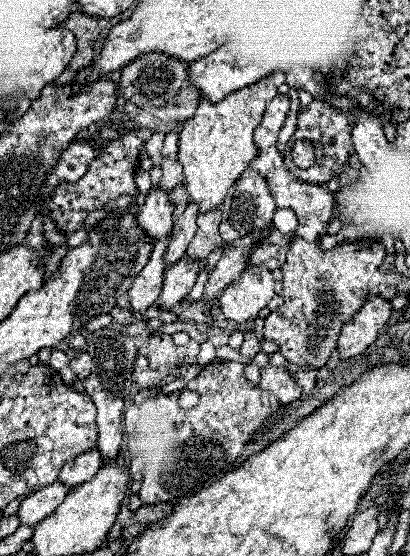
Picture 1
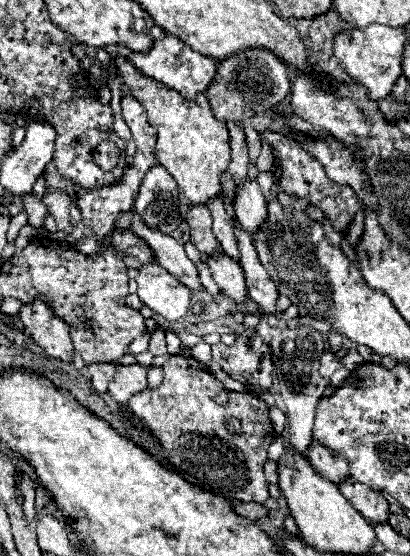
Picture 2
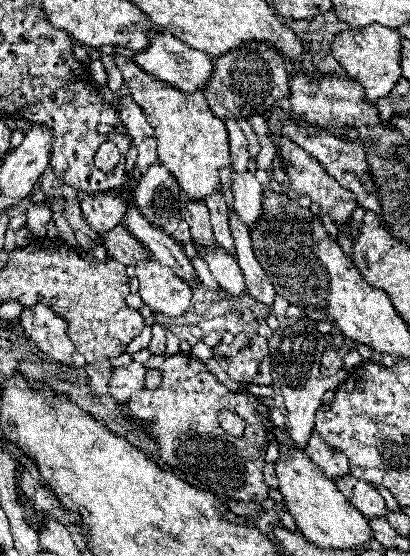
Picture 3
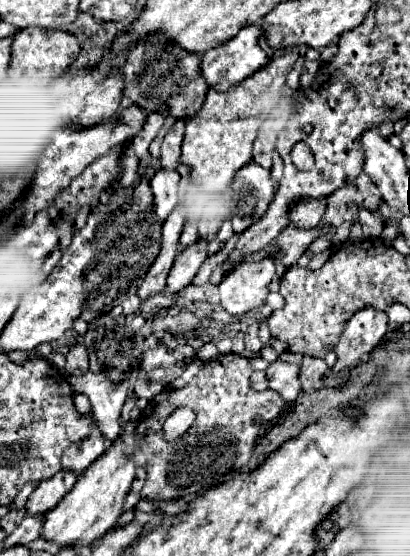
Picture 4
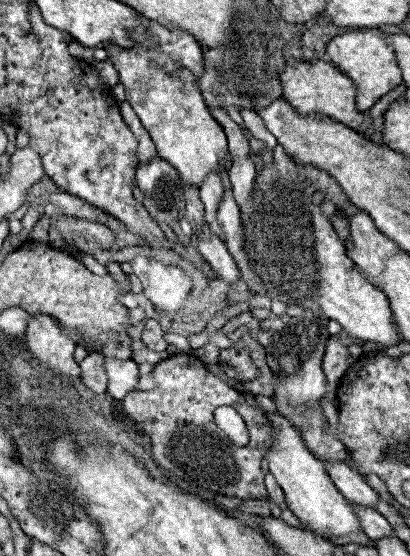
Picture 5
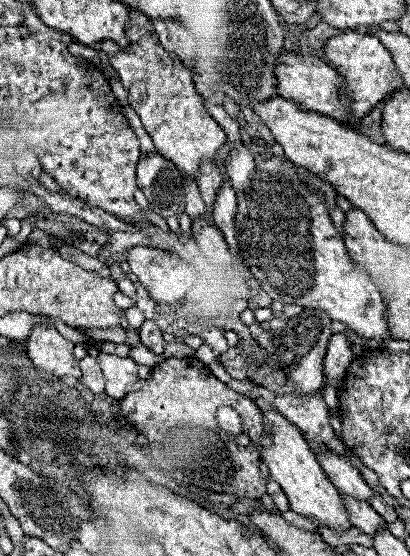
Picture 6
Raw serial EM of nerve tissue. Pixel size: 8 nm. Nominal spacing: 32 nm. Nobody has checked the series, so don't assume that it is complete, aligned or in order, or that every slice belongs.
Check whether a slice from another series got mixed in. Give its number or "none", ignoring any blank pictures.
none

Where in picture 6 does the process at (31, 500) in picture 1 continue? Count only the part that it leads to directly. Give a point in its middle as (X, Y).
(343, 475)

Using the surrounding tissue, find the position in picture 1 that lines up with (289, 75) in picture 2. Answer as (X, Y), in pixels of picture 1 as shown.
(120, 75)

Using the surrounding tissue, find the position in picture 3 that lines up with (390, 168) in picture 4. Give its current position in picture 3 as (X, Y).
(19, 168)

